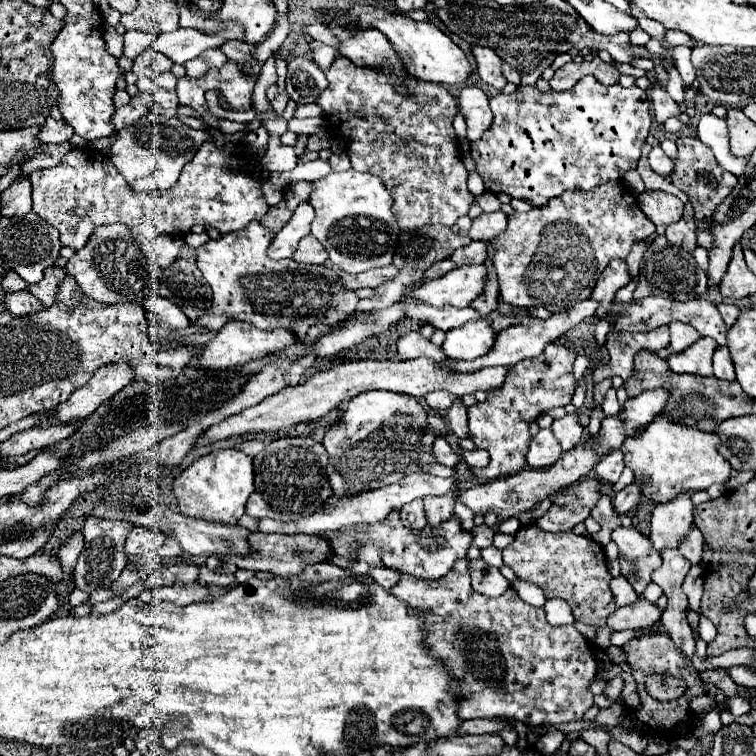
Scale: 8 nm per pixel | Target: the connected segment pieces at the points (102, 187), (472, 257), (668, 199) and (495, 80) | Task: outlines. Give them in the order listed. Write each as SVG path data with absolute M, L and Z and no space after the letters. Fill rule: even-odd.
M214 138L206 140L196 156L184 166L178 182L170 190L136 192L132 190L116 166L104 152L98 150L70 150L62 162L54 168L34 170L30 174L34 212L50 222L60 232L62 246L72 250L82 248L90 234L98 226L122 222L130 230L144 236L184 236L192 226L212 226L220 234L244 230L252 220L260 220L268 210L268 202L262 194L264 180L246 166L228 170L226 164L238 158L232 152L234 144L216 146ZM76 208L86 210L86 216L78 216Z
M472 242L470 246L458 248L450 260L456 266L470 266L470 264L484 264L486 260L486 242Z
M646 190L638 194L638 206L654 224L662 226L678 222L684 210L684 204L676 196L662 190Z
M474 46L474 48L472 48L472 54L474 54L474 58L476 58L480 78L482 78L486 84L502 90L504 84L506 84L506 78L502 76L502 64L500 64L498 54L496 54L494 50L486 48L486 46Z

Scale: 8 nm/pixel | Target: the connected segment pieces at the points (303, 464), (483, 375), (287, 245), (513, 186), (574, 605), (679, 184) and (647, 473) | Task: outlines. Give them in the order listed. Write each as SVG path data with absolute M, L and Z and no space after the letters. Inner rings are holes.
M278 438L270 442L254 458L256 490L246 504L246 514L252 518L274 518L292 522L314 514L332 494L326 478L328 454L314 438Z
M426 358L420 360L356 360L356 362L346 362L346 364L338 364L332 366L330 370L324 372L316 372L312 376L308 376L304 382L290 386L278 394L272 394L268 398L264 398L260 404L246 408L240 414L228 416L226 420L222 420L220 424L210 426L208 430L204 430L194 446L204 446L208 442L218 442L218 440L228 440L228 438L236 438L236 436L246 436L246 434L258 434L258 432L270 432L270 434L280 434L284 430L296 428L298 424L312 424L320 418L324 418L330 410L338 408L340 402L346 402L362 392L368 390L390 390L390 392L400 392L400 394L408 394L414 398L420 398L428 392L434 390L446 390L452 392L456 396L464 396L464 394L474 394L476 390L490 390L496 388L504 382L506 376L506 368L486 368L478 374L438 374L438 366L436 362L430 362Z
M302 202L292 218L282 226L282 230L274 236L270 248L268 248L268 256L274 260L282 260L282 258L292 258L298 242L310 234L310 224L314 220L314 208L308 202Z
M584 76L572 90L560 94L552 90L542 94L536 88L518 86L512 94L490 98L490 108L494 112L492 126L480 140L470 142L476 170L488 192L506 192L512 198L522 198L534 206L542 206L566 190L588 192L610 180L622 180L628 170L636 168L652 120L648 94L644 90L638 86L622 88L620 84L604 86L594 76Z
M530 524L516 532L514 542L502 552L502 556L504 564L510 566L520 580L542 588L548 600L566 600L578 622L606 626L608 616L616 610L616 602L610 592L610 582L614 576L610 574L604 548L590 540L590 536L578 536L574 532L552 534L536 524Z
M680 136L676 138L676 146L678 146L678 156L676 156L676 162L674 162L674 174L672 174L672 184L676 188L680 188L690 204L694 206L696 212L708 212L700 222L698 222L698 228L700 230L710 230L712 228L712 214L714 210L722 204L722 200L732 192L732 188L738 184L738 178L726 170L722 170L718 164L716 164L716 158L712 154L712 150L702 144L698 138L692 138L692 136Z
M660 416L648 424L640 438L626 438L620 450L626 466L634 470L636 480L642 480L642 494L656 504L664 504L674 500L680 492L690 494L706 490L712 484L726 484L730 480L732 468L718 452L718 446L718 434L674 424L672 420Z

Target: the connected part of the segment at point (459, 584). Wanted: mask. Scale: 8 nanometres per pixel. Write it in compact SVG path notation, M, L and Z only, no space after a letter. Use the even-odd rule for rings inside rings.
M458 560L458 562L454 564L454 568L452 568L446 576L442 576L442 578L438 578L438 580L432 580L432 582L424 582L424 580L418 580L418 578L410 576L410 574L402 574L398 586L394 586L390 592L394 592L394 596L396 596L398 600L408 602L412 610L422 610L422 608L426 610L426 608L430 608L430 612L442 616L442 624L434 626L434 628L430 630L430 634L428 634L428 646L430 646L430 654L434 654L436 658L442 658L442 660L446 662L450 674L454 674L456 678L464 680L464 684L462 684L460 690L458 690L458 694L460 694L460 698L462 698L462 706L458 708L458 716L460 716L462 720L472 720L472 718L500 718L500 716L506 716L506 718L520 720L520 722L524 722L526 726L544 726L544 724L562 724L562 722L582 720L584 712L586 712L588 708L594 706L594 694L590 692L590 682L598 676L598 662L596 662L596 658L594 658L594 648L592 648L592 644L590 644L574 626L550 626L550 624L546 622L544 608L534 608L534 606L522 602L520 596L518 596L512 588L508 588L506 594L502 594L502 596L498 596L498 598L486 598L486 596L478 594L478 592L470 586L468 560Z

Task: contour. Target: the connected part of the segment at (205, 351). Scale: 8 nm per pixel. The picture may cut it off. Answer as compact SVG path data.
M230 320L228 324L224 324L216 336L204 344L200 348L200 352L194 356L194 362L200 368L234 368L242 362L248 362L250 358L258 358L262 354L268 354L270 350L278 350L290 342L296 342L294 334L286 334L286 330L258 330L256 326L250 326L248 322L238 322L238 320Z

